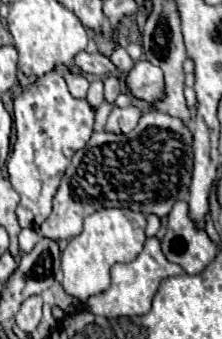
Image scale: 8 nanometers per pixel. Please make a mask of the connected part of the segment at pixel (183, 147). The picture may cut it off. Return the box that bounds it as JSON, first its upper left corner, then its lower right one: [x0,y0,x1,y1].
[38,111,192,241]

